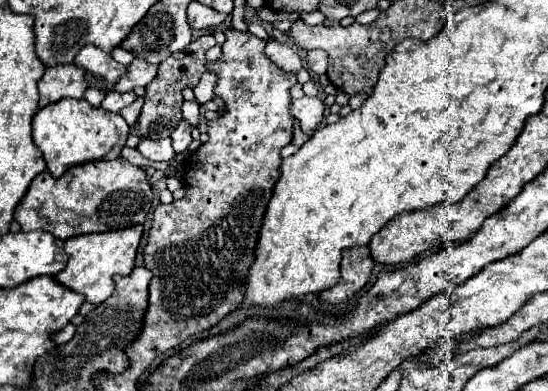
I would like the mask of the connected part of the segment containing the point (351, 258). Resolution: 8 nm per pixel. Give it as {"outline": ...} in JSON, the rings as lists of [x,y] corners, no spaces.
{"outline":[[[367,245],[343,249],[341,279],[335,287],[321,291],[319,297],[333,305],[349,301],[357,291],[361,291],[369,283],[371,269],[373,269],[373,259],[371,259],[371,251]]]}

